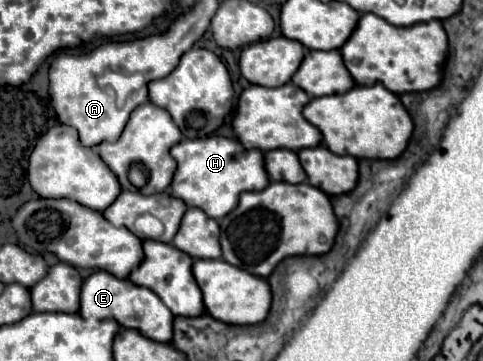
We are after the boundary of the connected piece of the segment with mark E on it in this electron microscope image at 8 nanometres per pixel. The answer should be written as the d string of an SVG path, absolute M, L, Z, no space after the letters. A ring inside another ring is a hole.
M95 271L83 281L79 315L83 319L115 319L121 327L135 329L141 335L159 343L169 343L173 337L173 313L169 319L169 307L151 289L133 285L129 279L117 279L105 271ZM169 323L171 323L171 335L169 335Z

